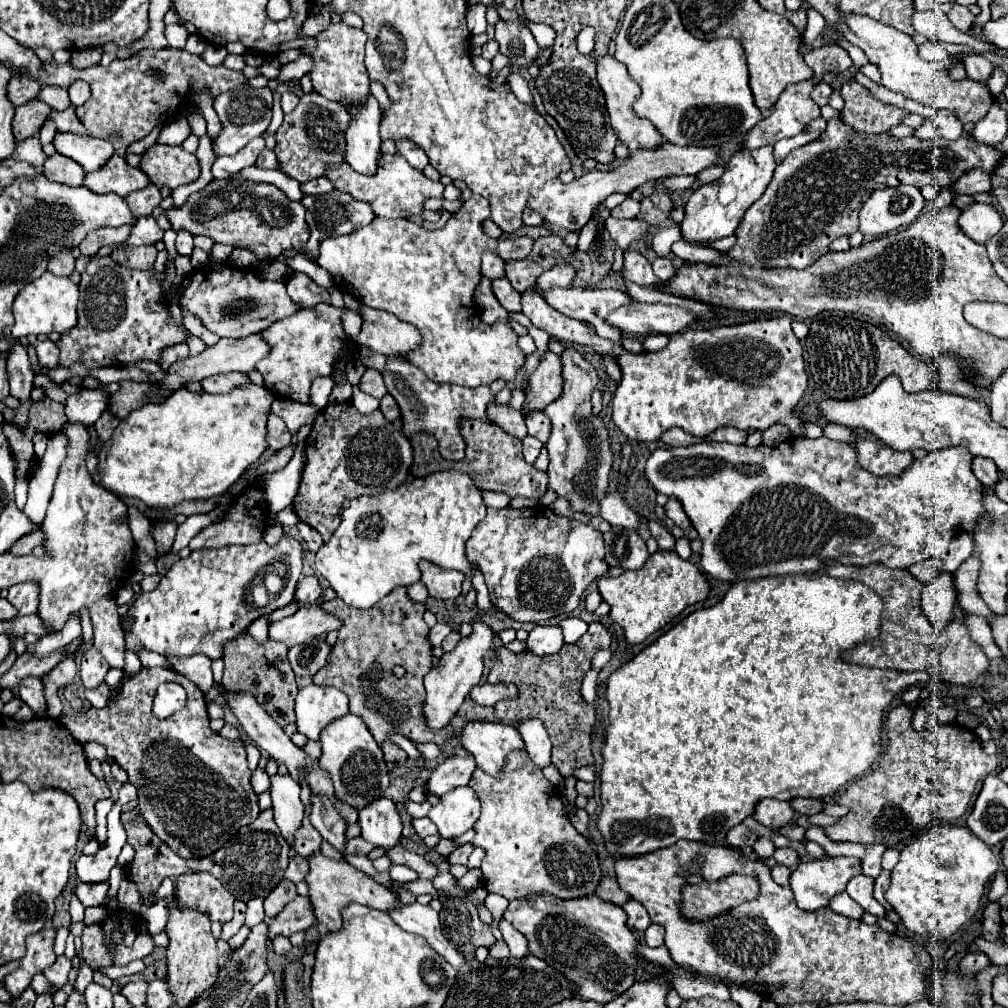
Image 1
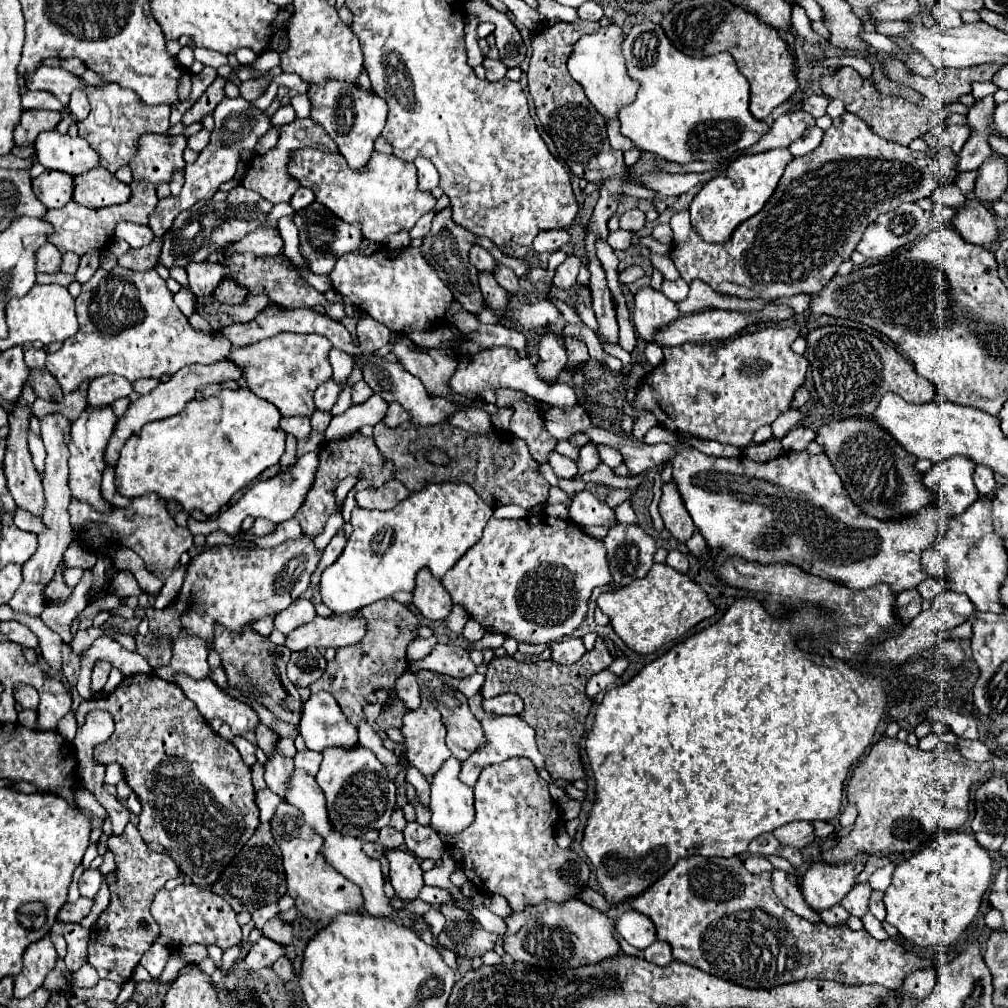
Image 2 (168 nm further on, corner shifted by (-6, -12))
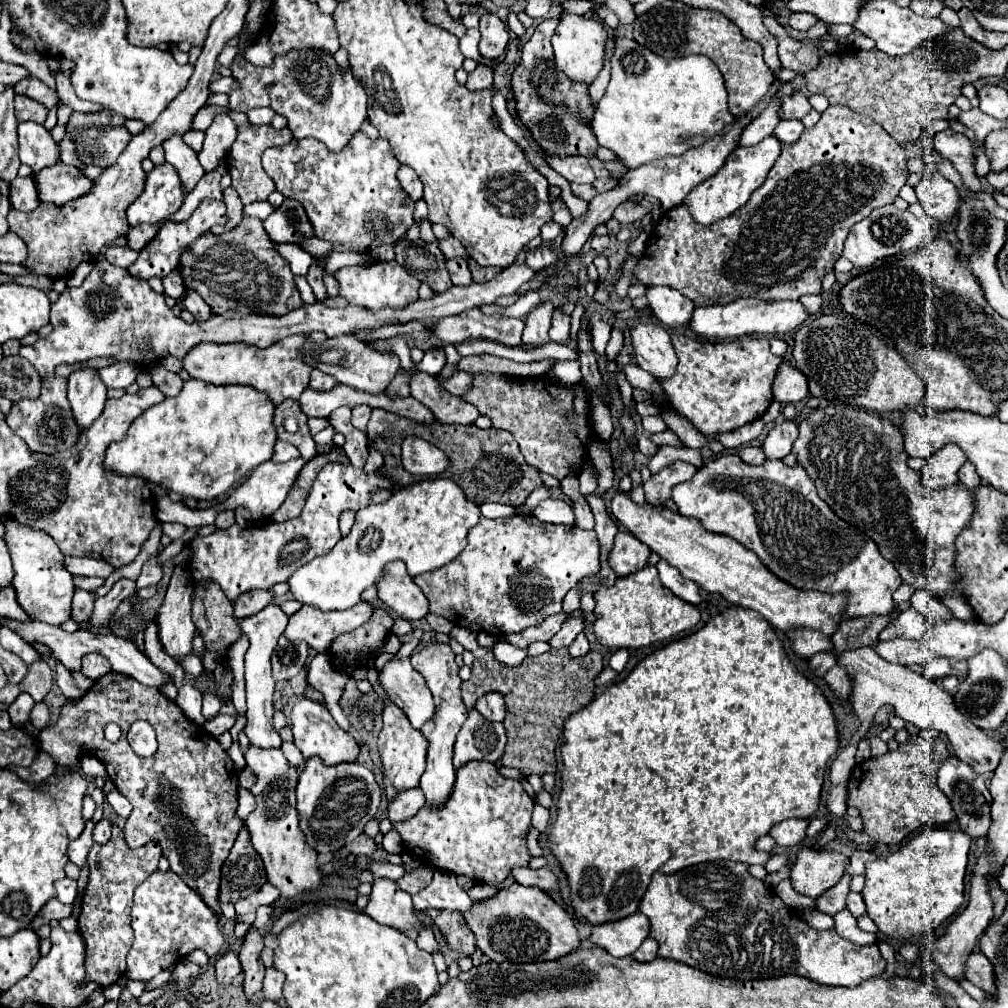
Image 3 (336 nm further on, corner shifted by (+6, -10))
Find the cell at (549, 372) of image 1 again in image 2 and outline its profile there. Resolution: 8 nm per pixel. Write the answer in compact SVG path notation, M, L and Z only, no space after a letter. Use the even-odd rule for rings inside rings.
M545 333L541 337L539 343L539 363L537 367L537 375L547 381L547 383L557 383L559 373L563 373L567 363L565 357L565 345L559 341L559 337L555 333Z

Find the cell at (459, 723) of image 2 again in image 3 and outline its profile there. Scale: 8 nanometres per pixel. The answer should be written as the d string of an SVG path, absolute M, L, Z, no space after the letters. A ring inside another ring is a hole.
M391 657L379 669L379 685L389 699L407 715L409 723L419 729L433 717L433 697L425 685L425 679L413 671L409 657Z

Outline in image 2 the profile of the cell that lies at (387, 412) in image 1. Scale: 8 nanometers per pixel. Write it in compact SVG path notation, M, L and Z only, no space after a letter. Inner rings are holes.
M391 403L389 405L389 411L387 411L387 415L385 415L383 421L385 421L385 425L395 427L395 425L401 425L401 423L409 421L409 413L399 403Z

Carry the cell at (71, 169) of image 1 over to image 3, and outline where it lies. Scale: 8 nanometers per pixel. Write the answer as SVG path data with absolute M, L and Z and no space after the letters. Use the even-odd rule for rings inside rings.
M17 177L13 183L9 183L9 203L17 211L33 211L39 205L33 177Z

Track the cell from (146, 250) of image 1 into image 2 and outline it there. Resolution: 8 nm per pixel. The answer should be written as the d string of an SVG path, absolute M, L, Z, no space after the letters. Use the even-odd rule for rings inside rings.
M155 237L147 247L129 249L125 255L119 257L119 265L133 271L149 271L157 265L157 255L161 255L161 245L163 245L163 239Z

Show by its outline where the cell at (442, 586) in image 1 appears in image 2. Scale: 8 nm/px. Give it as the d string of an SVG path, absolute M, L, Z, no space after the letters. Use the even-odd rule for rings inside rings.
M421 569L417 573L417 587L413 591L413 605L423 613L423 617L437 621L445 619L451 609L453 601L449 591L445 591L443 583L431 575L429 569Z

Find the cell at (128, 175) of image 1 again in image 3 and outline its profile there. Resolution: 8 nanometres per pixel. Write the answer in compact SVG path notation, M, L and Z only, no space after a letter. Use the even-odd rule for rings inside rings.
M57 163L53 167L45 167L43 171L33 173L39 201L61 205L69 199L77 199L77 195L85 195L89 187L93 187L91 179L87 179L77 167Z

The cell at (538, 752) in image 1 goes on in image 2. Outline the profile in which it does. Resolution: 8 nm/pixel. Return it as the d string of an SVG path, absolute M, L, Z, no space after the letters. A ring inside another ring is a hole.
M505 715L505 717L485 717L481 721L485 737L487 737L487 745L477 749L467 761L463 761L461 771L459 771L459 779L473 787L481 769L492 764L499 764L512 757L529 757L537 769L545 769L545 755L539 751L537 747L537 739L535 739L535 729L531 725L527 725L525 721L521 721L517 715Z

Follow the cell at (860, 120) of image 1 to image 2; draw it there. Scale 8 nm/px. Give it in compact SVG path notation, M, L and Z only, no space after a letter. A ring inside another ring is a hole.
M895 57L887 59L885 61L887 77L891 77L897 83L911 85L913 89L917 89L925 97L925 105L923 107L913 107L901 97L881 95L873 87L873 81L871 79L867 79L867 81L861 79L861 75L853 67L841 67L835 75L823 77L821 79L821 89L823 89L825 95L841 99L849 113L859 115L883 139L897 141L901 145L909 145L915 137L921 137L925 131L929 131L929 129L937 127L939 123L943 123L947 119L945 107L949 103L957 101L963 93L969 93L973 81L991 81L991 75L997 73L997 71L999 71L999 65L977 65L977 67L965 67L965 69L939 69L933 77L925 79L921 75L909 75L907 67L899 59L895 59Z

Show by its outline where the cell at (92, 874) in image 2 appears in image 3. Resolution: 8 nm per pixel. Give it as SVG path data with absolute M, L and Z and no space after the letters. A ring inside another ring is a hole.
M69 877L61 879L61 881L55 883L55 889L57 889L55 897L65 905L71 905L77 897L77 881L75 879L69 879Z

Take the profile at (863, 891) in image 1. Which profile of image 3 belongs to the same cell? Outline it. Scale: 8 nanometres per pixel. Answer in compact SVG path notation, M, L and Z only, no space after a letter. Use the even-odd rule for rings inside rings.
M843 875L835 887L827 889L823 895L819 895L815 899L815 907L827 915L835 915L837 911L845 909L845 899L849 893L849 881L851 881L851 877Z

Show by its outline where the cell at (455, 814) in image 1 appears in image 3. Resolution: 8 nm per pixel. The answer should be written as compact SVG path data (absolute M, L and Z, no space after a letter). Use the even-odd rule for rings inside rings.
M429 643L427 647L423 647L421 651L411 655L411 665L415 671L419 671L433 695L435 701L435 715L421 727L423 737L429 741L429 749L427 749L427 769L421 777L421 789L425 791L427 803L441 807L441 803L447 799L451 787L453 787L453 777L455 777L455 769L453 769L453 743L455 743L455 735L461 729L461 723L465 721L467 709L463 705L461 699L461 679L459 679L459 667L455 663L455 653L451 651L449 645L445 643Z

